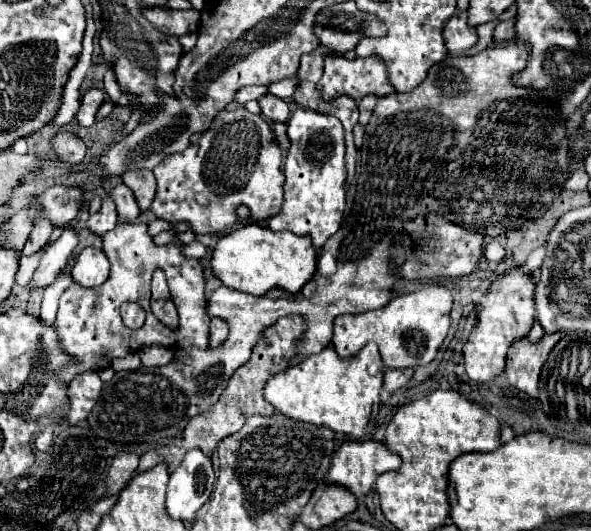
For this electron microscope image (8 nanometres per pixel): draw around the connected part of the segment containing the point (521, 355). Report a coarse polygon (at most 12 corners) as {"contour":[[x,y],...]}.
{"contour":[[561,333],[509,347],[505,375],[535,399],[541,367]]}

